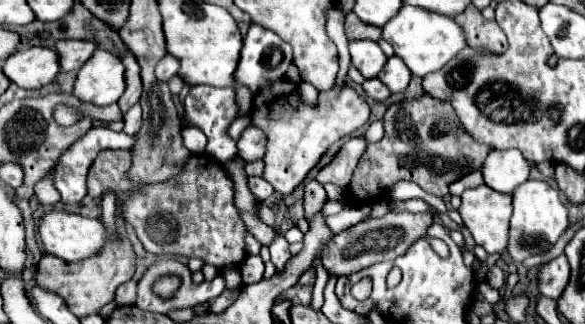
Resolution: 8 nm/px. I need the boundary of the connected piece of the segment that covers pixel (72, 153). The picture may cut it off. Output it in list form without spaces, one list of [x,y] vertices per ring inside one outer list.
[[[92,128],[70,150],[66,150],[60,156],[60,162],[54,166],[54,184],[56,184],[58,192],[62,194],[62,202],[64,204],[80,204],[82,198],[88,194],[88,190],[86,190],[88,168],[92,166],[92,162],[100,150],[104,150],[104,148],[132,148],[132,146],[134,146],[134,136],[128,136],[124,132],[112,132],[108,128]]]

